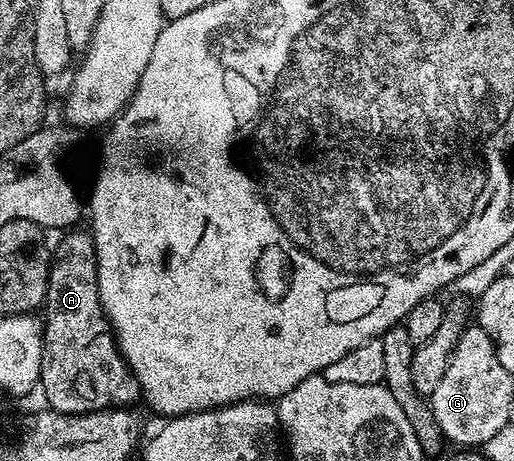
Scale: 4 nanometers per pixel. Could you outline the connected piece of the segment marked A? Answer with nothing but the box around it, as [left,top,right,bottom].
[40,231,142,412]

